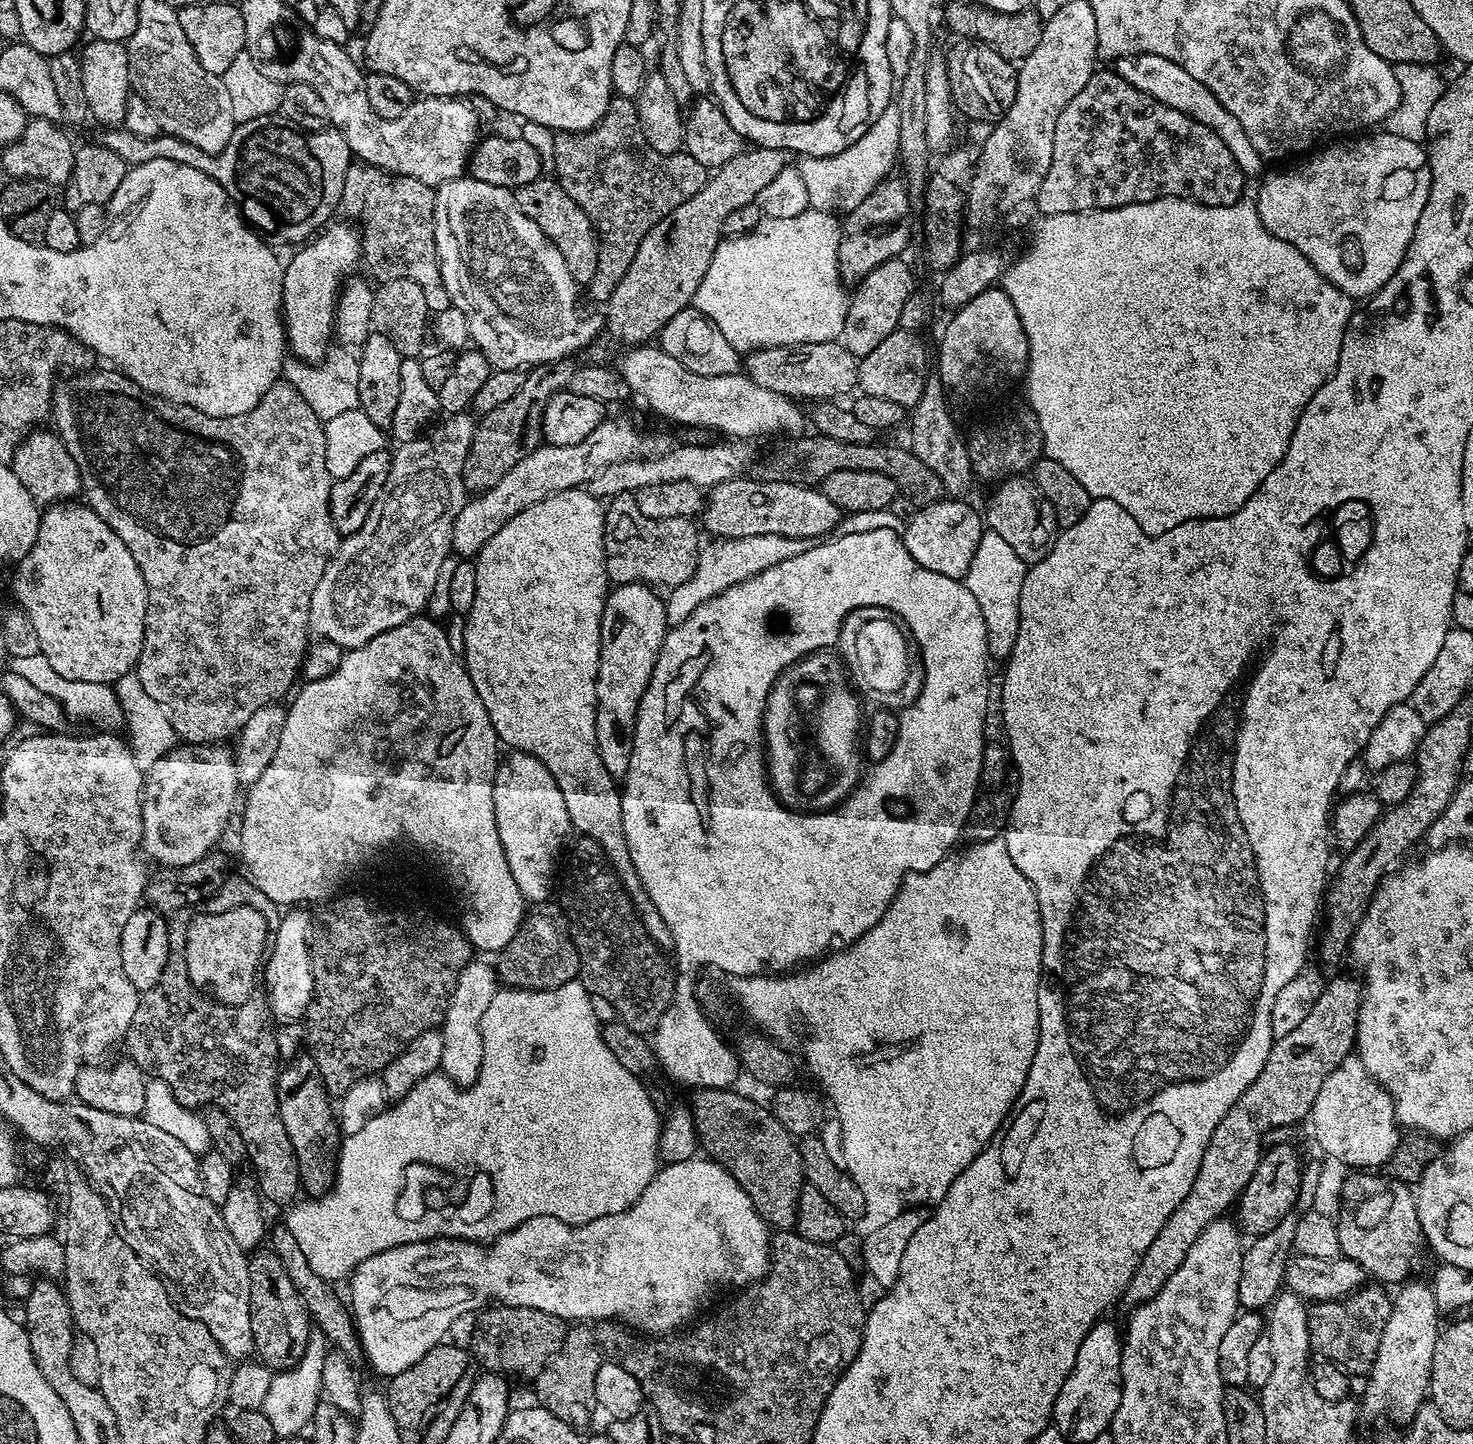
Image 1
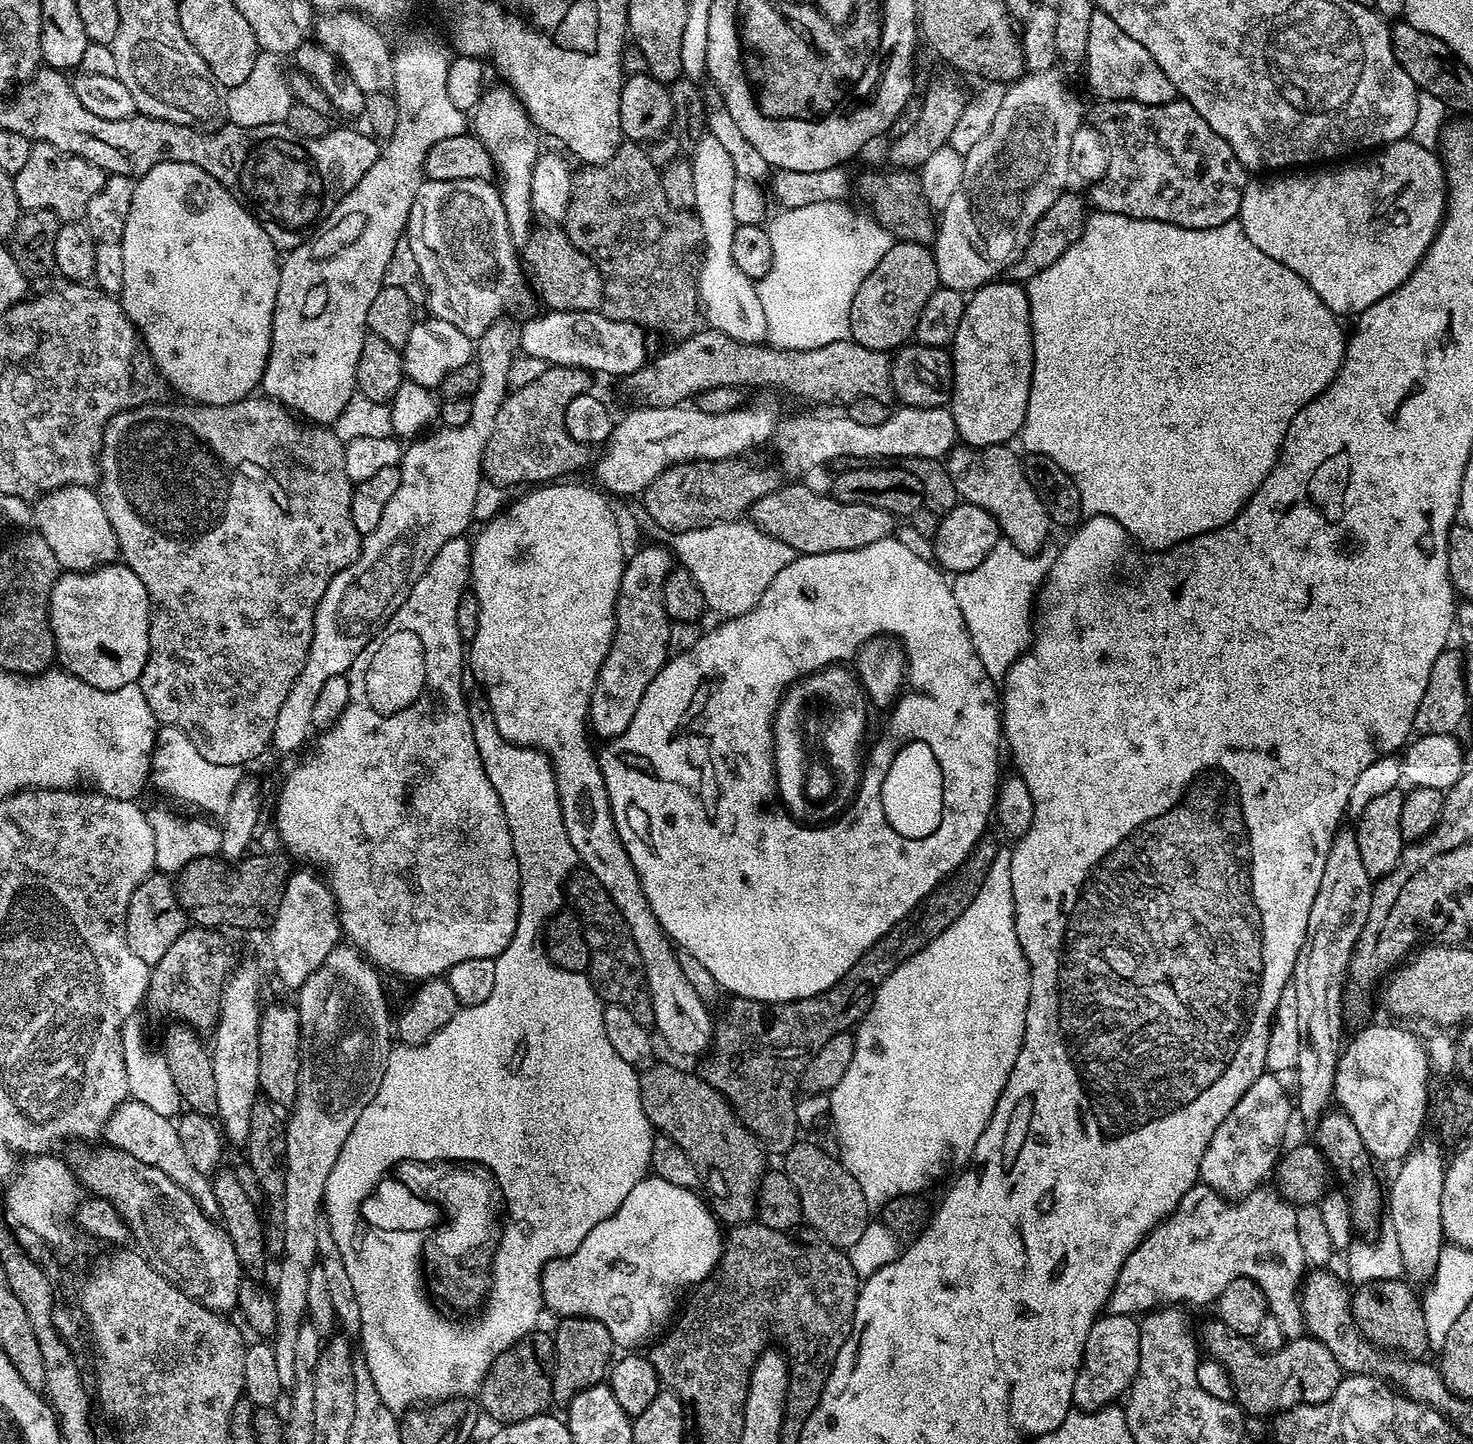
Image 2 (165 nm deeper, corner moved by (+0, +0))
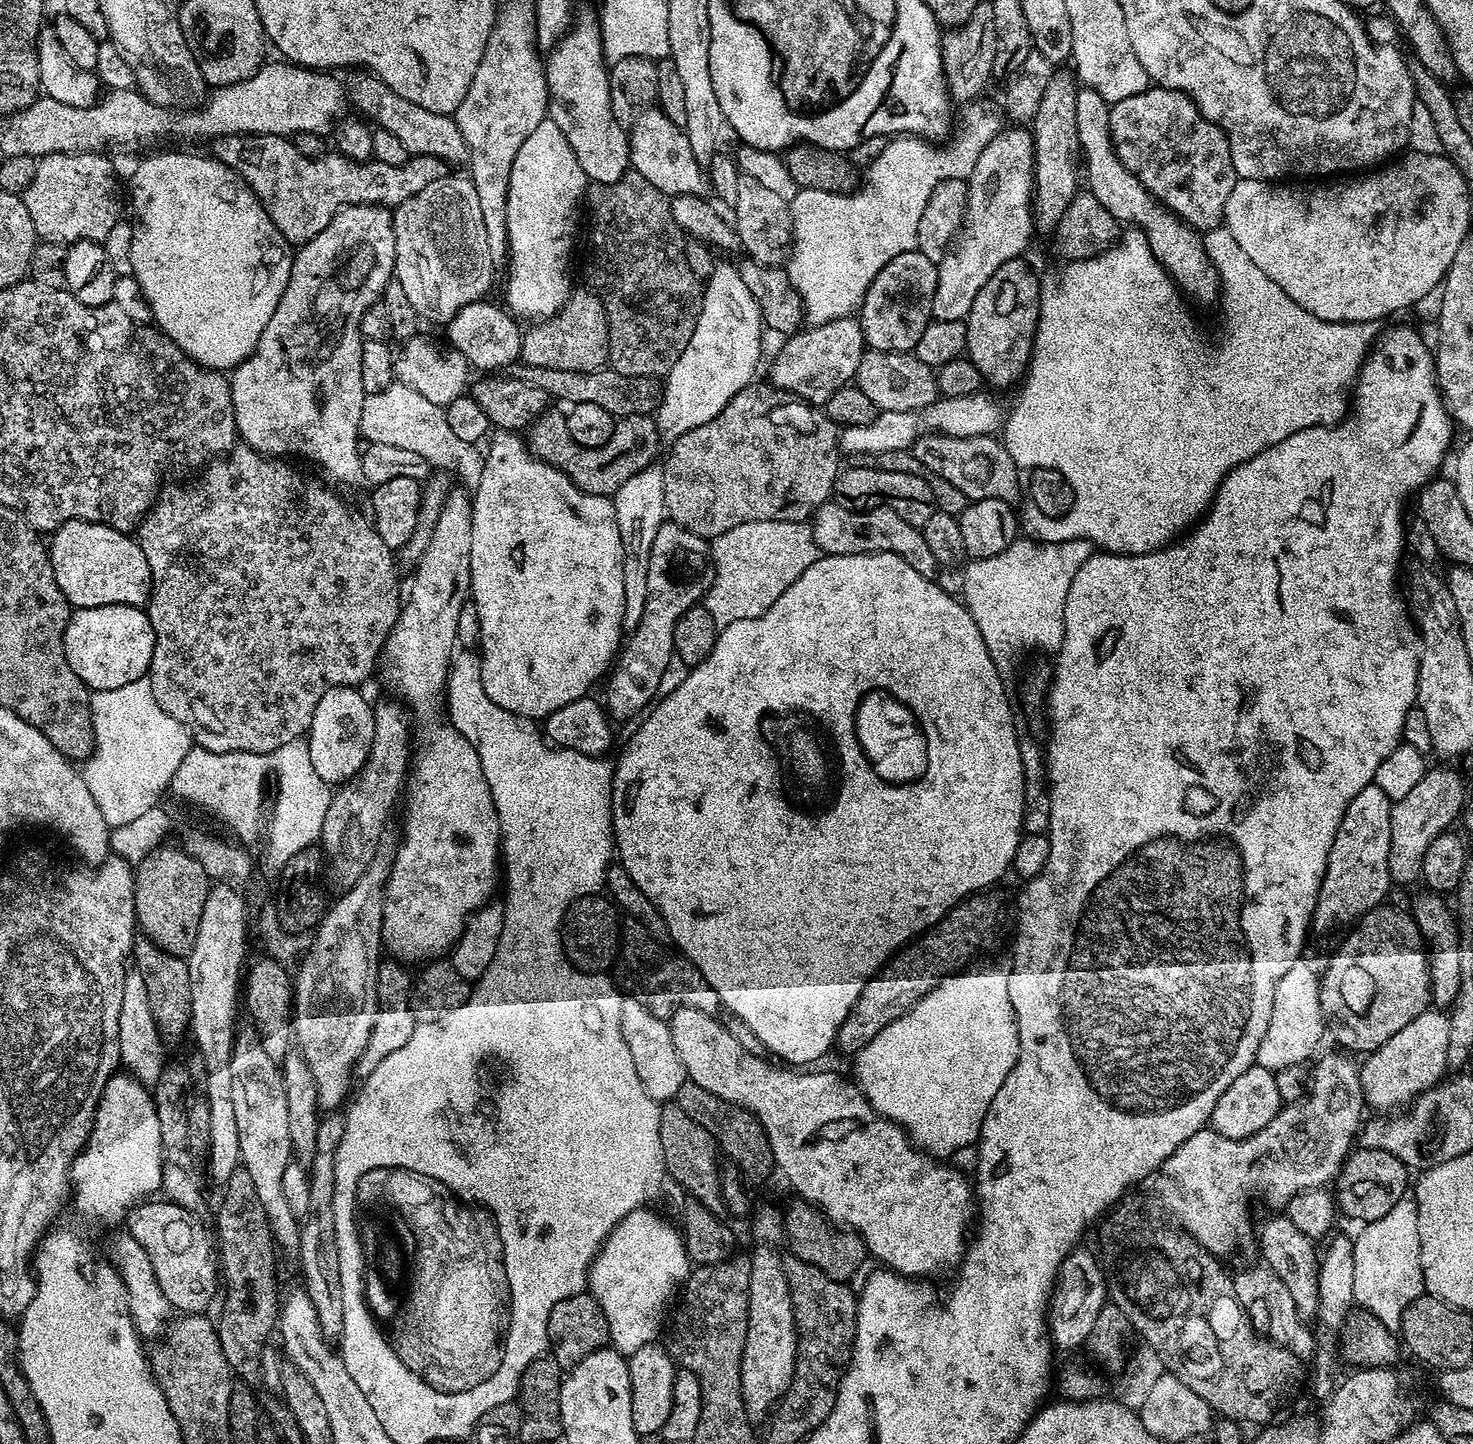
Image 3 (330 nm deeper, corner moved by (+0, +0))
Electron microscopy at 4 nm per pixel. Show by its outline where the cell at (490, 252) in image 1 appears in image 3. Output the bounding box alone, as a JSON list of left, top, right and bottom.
[392,174,494,322]

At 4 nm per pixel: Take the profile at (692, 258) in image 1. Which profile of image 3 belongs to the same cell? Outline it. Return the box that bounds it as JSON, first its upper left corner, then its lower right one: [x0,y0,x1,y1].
[528,407,662,498]

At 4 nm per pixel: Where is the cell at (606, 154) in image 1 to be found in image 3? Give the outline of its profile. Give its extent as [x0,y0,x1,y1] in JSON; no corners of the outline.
[586,170,702,378]

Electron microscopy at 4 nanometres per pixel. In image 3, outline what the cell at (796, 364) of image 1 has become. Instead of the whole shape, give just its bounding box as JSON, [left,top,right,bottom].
[854,351,940,412]

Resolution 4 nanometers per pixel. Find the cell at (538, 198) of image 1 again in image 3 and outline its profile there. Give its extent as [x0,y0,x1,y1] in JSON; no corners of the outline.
[520,290,608,372]

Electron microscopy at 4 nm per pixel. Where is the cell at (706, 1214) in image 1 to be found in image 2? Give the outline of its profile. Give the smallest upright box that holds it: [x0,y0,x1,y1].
[540,1174,726,1350]

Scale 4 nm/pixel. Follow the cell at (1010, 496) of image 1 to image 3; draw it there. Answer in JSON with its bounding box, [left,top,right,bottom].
[910,432,1022,505]

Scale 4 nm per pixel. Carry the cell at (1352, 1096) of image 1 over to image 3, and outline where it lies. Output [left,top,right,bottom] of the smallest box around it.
[1359,1010,1450,1114]

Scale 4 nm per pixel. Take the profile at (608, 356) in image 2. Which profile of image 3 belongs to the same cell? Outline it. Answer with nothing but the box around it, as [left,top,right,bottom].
[447,299,524,374]

